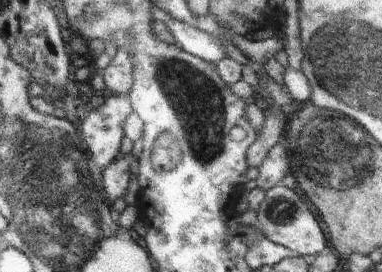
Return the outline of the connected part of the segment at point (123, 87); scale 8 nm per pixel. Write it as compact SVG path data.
M120 48L111 62L100 73L106 85L105 94L126 96L133 84L132 56L128 50Z

